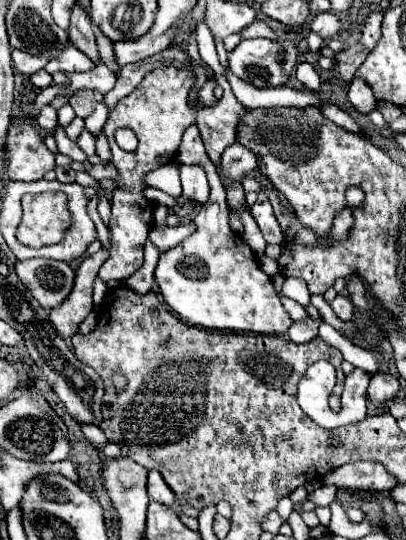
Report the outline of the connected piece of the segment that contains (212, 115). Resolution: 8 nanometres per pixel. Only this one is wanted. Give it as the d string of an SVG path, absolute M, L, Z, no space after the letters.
M220 74L216 76L216 82L224 88L224 96L218 100L216 106L212 108L200 108L198 102L192 104L196 112L196 126L200 130L200 136L204 142L210 142L206 148L210 160L218 168L222 150L230 146L230 142L236 140L238 136L238 124L246 116L248 108L244 108L232 94L230 84L226 82L226 76Z

